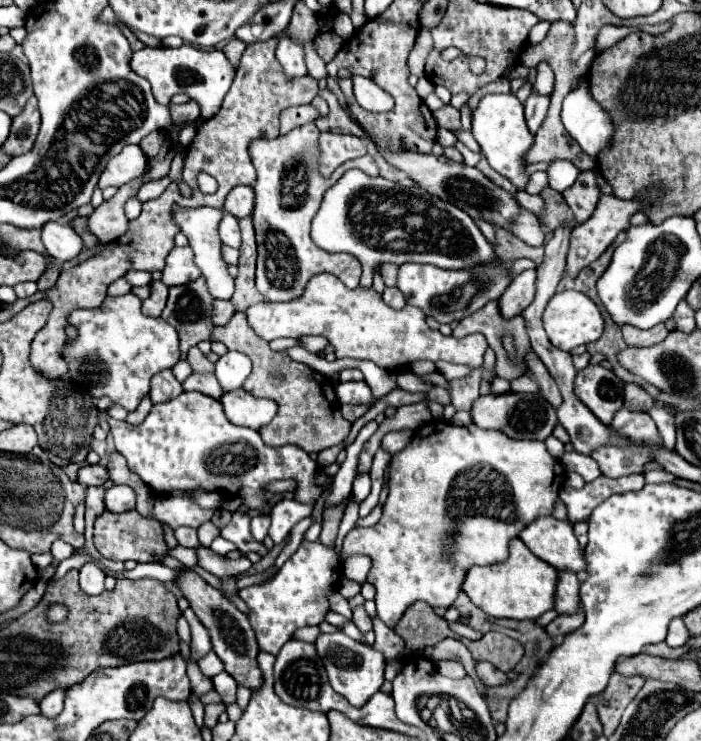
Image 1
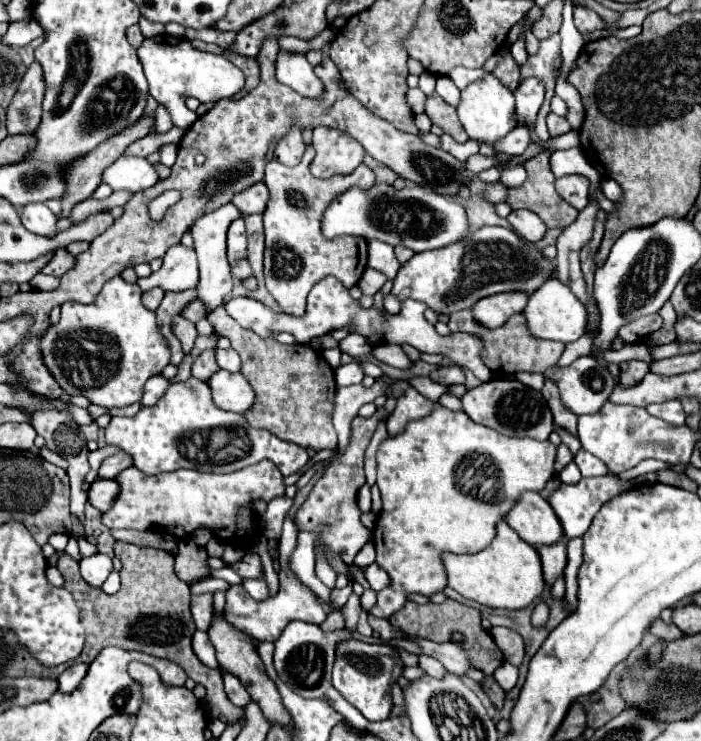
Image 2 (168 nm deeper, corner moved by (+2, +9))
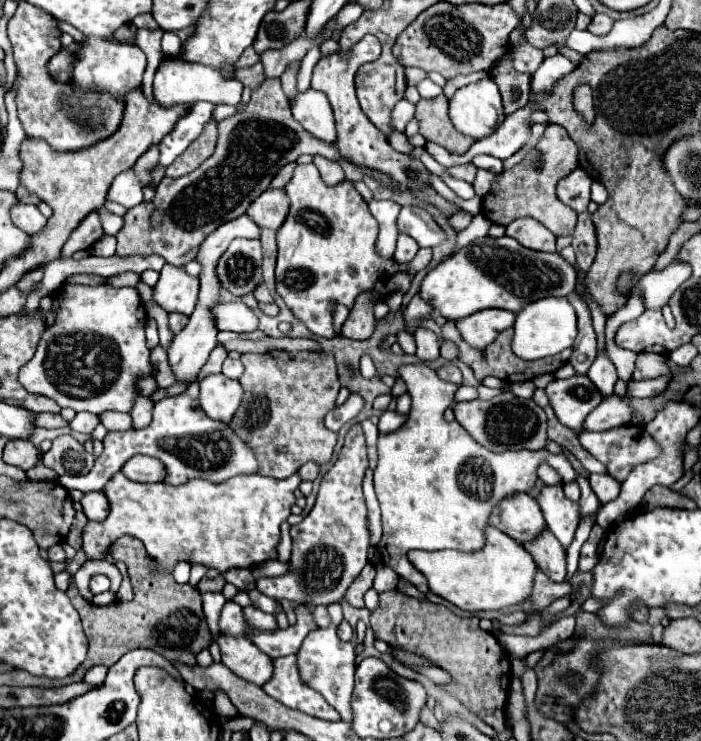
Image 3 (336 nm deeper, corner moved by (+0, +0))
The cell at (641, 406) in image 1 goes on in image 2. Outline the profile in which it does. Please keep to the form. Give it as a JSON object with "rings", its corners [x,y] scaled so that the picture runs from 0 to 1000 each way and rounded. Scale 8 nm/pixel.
{"rings":[[[892,487],[883,495],[886,503],[880,509],[880,517],[889,522],[906,522],[926,503],[926,490],[920,487]]]}

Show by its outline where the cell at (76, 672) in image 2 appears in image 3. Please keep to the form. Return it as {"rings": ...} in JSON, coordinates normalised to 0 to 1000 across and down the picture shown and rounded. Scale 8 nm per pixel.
{"rings":[[[133,899],[124,910],[121,910],[121,915],[118,915],[118,920],[127,920],[130,926],[141,926],[147,918],[150,918],[150,912],[153,912],[153,899]]]}

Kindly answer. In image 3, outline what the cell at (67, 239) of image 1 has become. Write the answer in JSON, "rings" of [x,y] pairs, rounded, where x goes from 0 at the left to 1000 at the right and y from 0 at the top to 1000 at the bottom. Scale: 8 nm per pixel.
{"rings":[[[24,273],[16,281],[16,297],[41,318],[53,316],[67,302],[67,294],[56,286],[56,281],[47,275],[36,275],[36,273]]]}

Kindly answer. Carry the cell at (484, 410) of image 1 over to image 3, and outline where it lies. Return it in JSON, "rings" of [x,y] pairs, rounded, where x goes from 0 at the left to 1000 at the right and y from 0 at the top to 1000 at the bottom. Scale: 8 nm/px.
{"rings":[[[718,529],[703,540],[672,540],[646,545],[649,567],[695,607],[772,607],[780,599],[780,561],[760,540],[746,540]]]}

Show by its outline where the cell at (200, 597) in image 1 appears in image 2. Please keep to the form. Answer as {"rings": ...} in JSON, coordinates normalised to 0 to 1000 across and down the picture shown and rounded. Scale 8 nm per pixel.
{"rings":[[[307,827],[307,830],[304,830],[304,838],[301,838],[301,846],[298,846],[295,857],[298,857],[298,862],[301,862],[301,868],[304,868],[307,879],[310,879],[310,892],[312,892],[312,897],[315,897],[324,908],[335,911],[335,914],[347,922],[347,927],[355,933],[358,943],[372,954],[375,965],[378,965],[387,976],[415,978],[415,968],[412,968],[412,962],[409,962],[409,960],[404,957],[404,951],[401,951],[401,941],[398,941],[398,933],[392,930],[392,922],[381,914],[381,908],[378,908],[378,903],[375,903],[375,892],[372,892],[372,887],[369,887],[369,881],[367,881],[367,876],[364,876],[361,862],[358,862],[352,854],[341,852],[338,846],[332,846],[332,843],[321,835],[318,827]]]}

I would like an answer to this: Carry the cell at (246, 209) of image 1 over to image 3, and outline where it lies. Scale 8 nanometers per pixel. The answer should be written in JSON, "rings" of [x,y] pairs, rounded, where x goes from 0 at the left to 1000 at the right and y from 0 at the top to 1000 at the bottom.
{"rings":[[[378,256],[352,283],[352,291],[372,308],[395,310],[412,289],[412,267],[407,256]]]}

